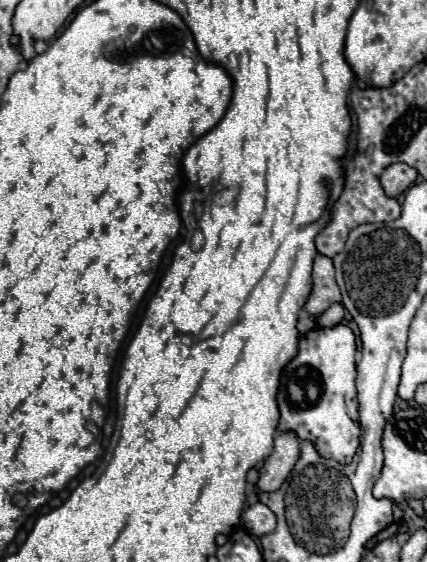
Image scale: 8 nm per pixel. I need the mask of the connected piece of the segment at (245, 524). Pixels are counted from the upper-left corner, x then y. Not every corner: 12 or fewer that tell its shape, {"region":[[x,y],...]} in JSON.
{"region":[[256,502],[242,514],[242,528],[260,538],[276,528],[276,516]]}

